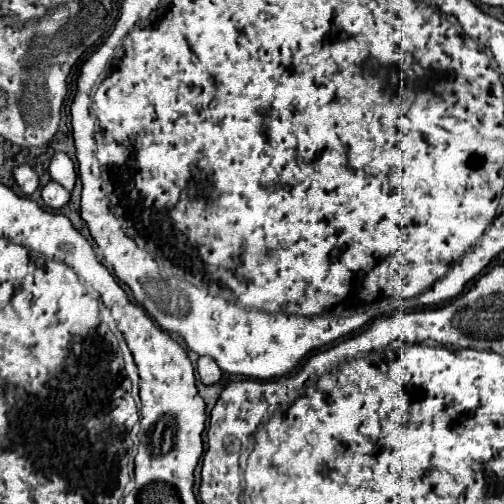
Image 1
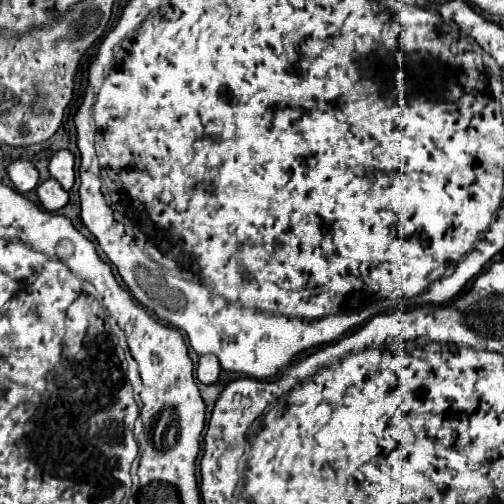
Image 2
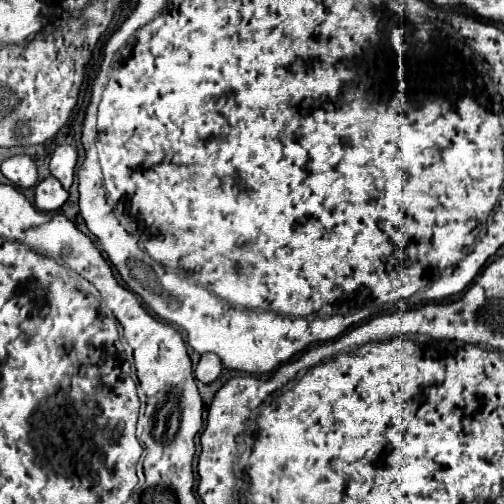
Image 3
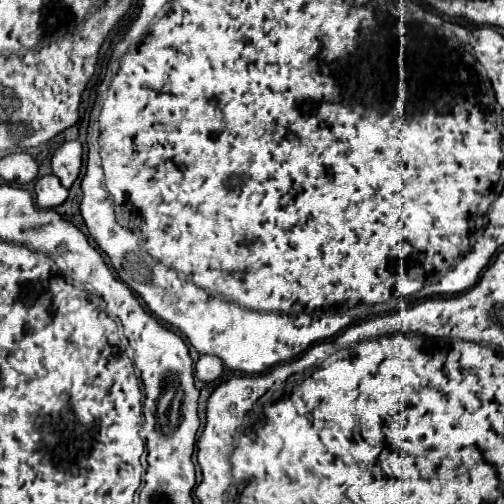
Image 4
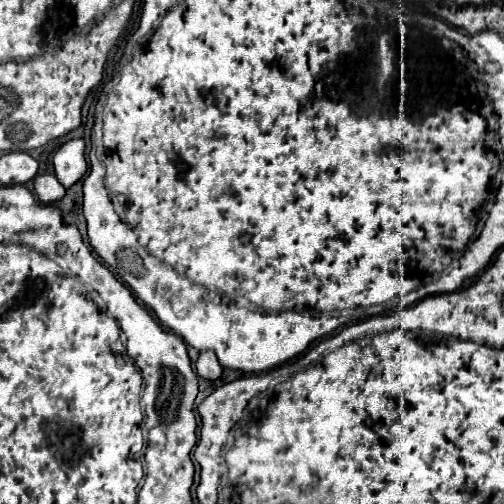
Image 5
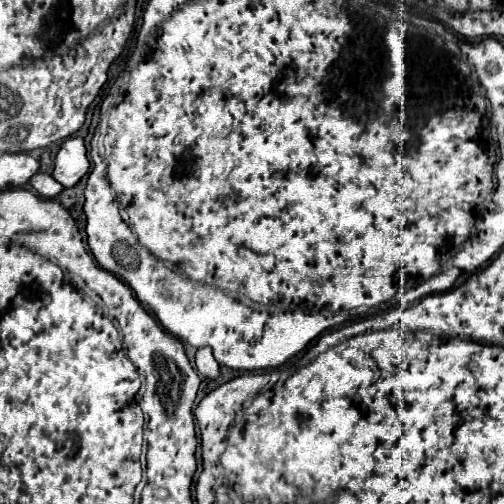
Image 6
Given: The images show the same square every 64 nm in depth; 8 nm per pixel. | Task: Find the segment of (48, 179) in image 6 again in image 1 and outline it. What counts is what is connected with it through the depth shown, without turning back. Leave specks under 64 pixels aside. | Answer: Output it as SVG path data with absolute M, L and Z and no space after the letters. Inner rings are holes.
M48 182L44 188L42 188L42 200L48 208L52 210L60 210L68 200L70 200L70 192L64 190L58 182Z

